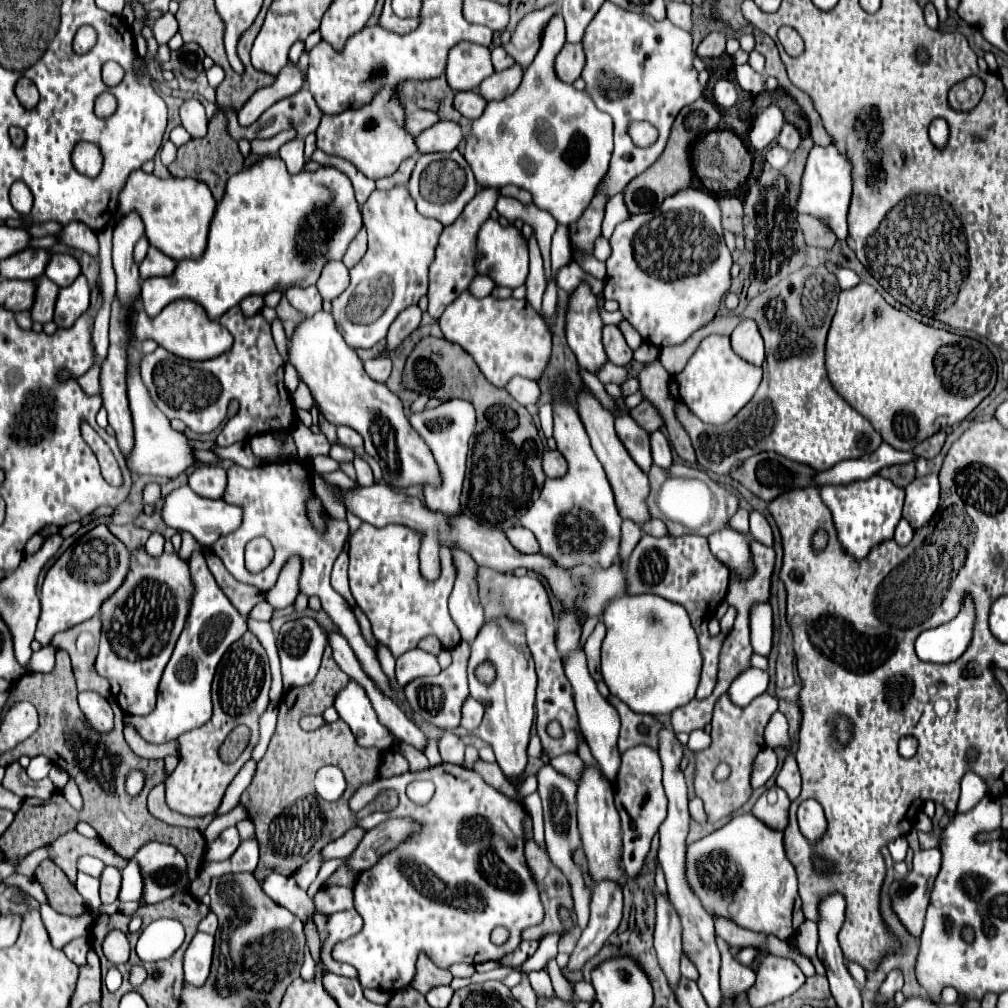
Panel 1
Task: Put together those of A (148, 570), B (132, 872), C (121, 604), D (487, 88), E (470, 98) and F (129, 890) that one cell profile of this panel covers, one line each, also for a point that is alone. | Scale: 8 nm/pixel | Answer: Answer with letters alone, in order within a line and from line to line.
A C
B F
D
E

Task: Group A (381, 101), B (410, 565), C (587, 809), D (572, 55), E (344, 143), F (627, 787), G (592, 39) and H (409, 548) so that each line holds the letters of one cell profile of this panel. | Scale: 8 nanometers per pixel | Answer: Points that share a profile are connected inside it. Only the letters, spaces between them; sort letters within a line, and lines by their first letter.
A E
B H
C
D
F
G

